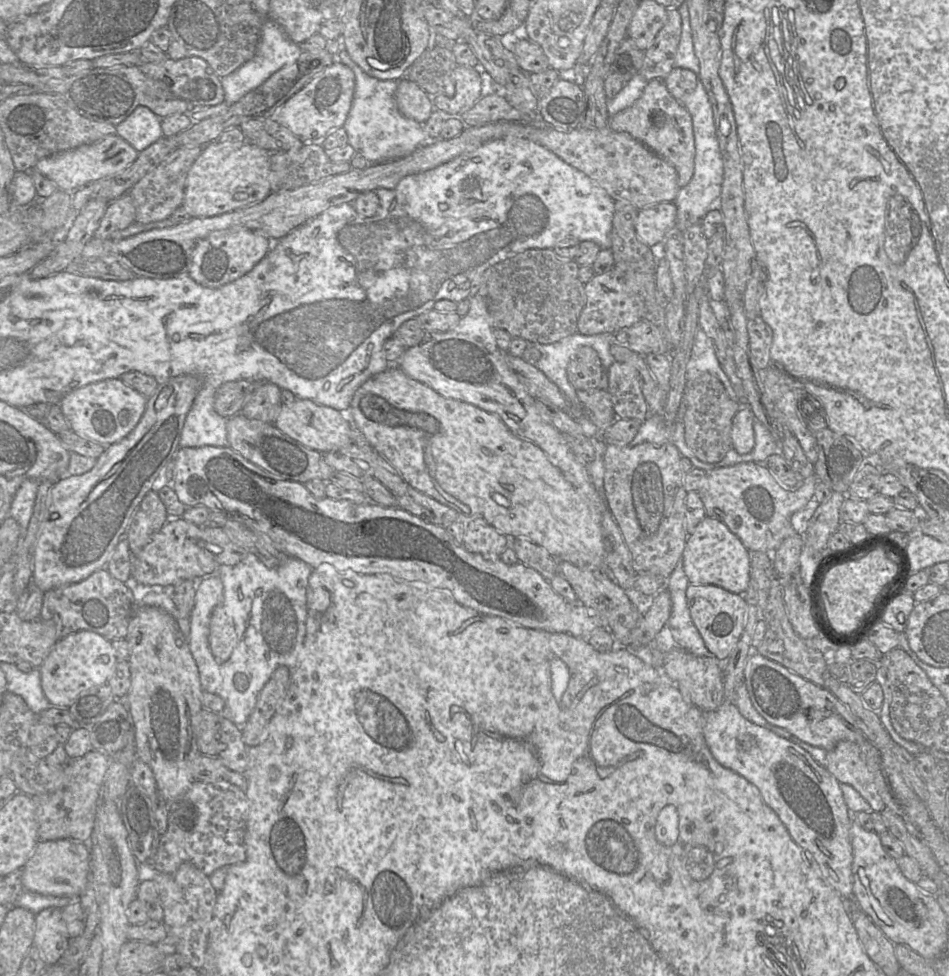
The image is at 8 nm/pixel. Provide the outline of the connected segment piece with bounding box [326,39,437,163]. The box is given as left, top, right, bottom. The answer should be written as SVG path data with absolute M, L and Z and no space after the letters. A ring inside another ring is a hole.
M342 40L330 41L327 51L337 55L336 62L348 66L355 75L355 91L351 109L343 125L348 143L370 163L399 159L412 154L433 140L424 130L423 124L405 117L398 109L395 92L397 80L379 80L365 73L349 56ZM343 48L343 50L339 51Z

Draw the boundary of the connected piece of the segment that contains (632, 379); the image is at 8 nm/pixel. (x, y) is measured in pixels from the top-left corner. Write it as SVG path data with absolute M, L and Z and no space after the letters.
M614 360L606 370L607 391L618 418L644 421L650 411L643 396L639 376L628 362Z

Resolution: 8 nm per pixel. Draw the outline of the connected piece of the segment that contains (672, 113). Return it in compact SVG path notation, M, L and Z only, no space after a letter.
M663 79L647 82L642 95L627 109L609 116L608 127L628 133L674 167L678 185L685 186L692 178L695 164L695 143L691 116L684 105L668 91Z

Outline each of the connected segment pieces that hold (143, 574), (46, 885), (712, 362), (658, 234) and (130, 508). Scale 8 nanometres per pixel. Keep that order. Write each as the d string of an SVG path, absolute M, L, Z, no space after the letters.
M183 518L166 522L133 560L132 578L145 586L175 586L184 580L208 577L219 565L211 550L211 542L204 542L201 532L202 527Z
M59 839L38 841L31 857L23 868L22 883L25 890L49 896L75 896L84 890L90 871L88 843Z
M699 328L696 331L691 355L686 366L686 381L691 381L704 373L717 377L725 387L729 397L735 400L734 389L729 378L722 370L716 356L712 340Z
M662 202L638 211L634 227L638 239L653 247L662 245L669 230L676 228L677 208L674 202Z
M191 375L173 377L159 384L147 399L145 411L135 428L120 441L106 446L90 471L53 484L49 514L42 524L33 558L33 582L42 592L80 582L105 568L117 544L126 538L127 528L142 499L152 490L162 469L179 450L181 431L200 386L201 382Z

